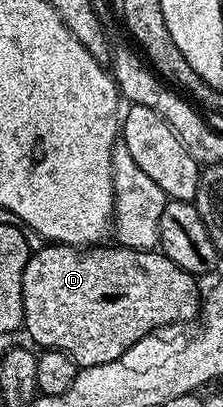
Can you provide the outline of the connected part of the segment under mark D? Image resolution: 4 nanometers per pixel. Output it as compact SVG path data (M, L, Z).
M44 244L42 248L34 251L31 258L25 264L25 276L23 277L23 325L22 329L43 350L60 350L68 354L75 361L76 367L96 366L117 360L126 350L133 348L137 340L141 340L146 334L155 333L159 326L166 326L168 322L190 323L198 315L201 309L201 289L197 283L196 275L185 272L173 260L169 260L158 249L134 250L128 246L118 244L100 244L94 248L76 248L74 246L61 246L58 244Z

